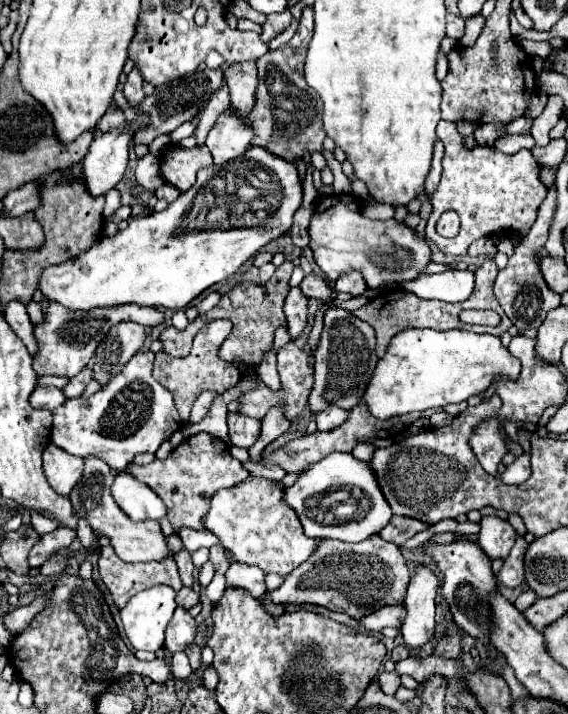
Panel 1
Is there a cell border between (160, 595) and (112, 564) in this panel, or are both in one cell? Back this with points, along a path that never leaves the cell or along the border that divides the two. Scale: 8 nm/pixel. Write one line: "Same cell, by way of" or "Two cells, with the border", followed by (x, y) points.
Two cells, with the border (121, 610), (134, 595), (156, 585), (167, 585), (177, 592)

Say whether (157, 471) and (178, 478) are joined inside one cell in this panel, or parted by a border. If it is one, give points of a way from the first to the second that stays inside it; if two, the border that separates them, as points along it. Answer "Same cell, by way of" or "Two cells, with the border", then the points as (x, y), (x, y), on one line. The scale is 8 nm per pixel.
Same cell, by way of (166, 478)

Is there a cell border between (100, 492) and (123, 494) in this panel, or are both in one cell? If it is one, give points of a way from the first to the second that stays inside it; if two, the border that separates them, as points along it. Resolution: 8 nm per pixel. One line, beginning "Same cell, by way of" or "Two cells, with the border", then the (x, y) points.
Two cells, with the border (118, 472), (118, 476), (115, 476), (111, 486), (111, 496), (114, 498), (115, 504), (132, 521), (154, 520)

